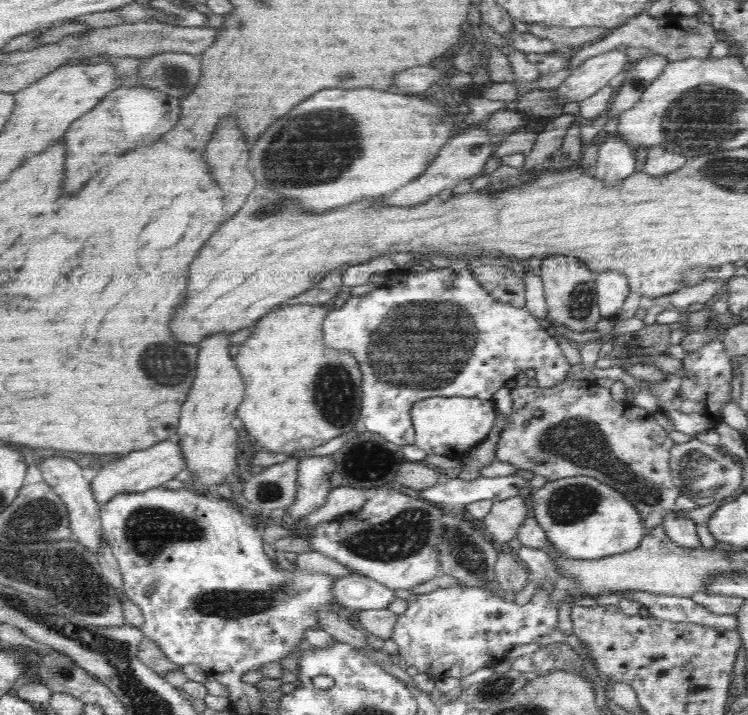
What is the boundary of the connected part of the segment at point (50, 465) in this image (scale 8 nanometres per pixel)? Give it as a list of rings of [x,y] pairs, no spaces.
[[[48,458],[38,462],[43,481],[49,484],[53,491],[62,499],[70,517],[70,531],[76,536],[76,541],[86,546],[91,553],[98,553],[106,543],[105,531],[101,522],[101,504],[93,497],[90,482],[82,475],[83,468],[76,461],[66,458]]]

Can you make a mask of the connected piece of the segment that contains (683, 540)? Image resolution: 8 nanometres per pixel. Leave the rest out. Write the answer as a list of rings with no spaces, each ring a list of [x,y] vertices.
[[[671,511],[661,526],[674,545],[686,549],[702,548],[696,532],[697,525],[692,520],[688,520],[684,512]]]

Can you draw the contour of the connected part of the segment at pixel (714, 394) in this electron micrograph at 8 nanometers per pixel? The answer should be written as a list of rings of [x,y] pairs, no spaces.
[[[723,325],[706,326],[708,329],[716,331],[716,338],[710,340],[708,344],[702,344],[693,354],[682,358],[684,370],[680,372],[663,372],[665,375],[661,383],[646,383],[648,391],[656,397],[656,403],[660,407],[658,412],[670,416],[675,426],[684,434],[697,436],[704,430],[716,428],[721,421],[722,407],[731,399],[732,392],[732,358],[725,351],[723,343]]]

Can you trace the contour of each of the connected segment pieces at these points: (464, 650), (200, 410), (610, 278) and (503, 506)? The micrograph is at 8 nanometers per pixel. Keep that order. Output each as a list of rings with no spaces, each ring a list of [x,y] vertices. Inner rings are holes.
[[[548,587],[539,588],[530,602],[518,605],[515,601],[506,602],[502,597],[492,595],[482,588],[438,588],[429,594],[417,595],[407,600],[408,608],[398,614],[394,624],[392,640],[398,645],[403,667],[418,669],[433,680],[442,678],[459,678],[468,676],[481,667],[494,667],[506,659],[507,653],[515,644],[530,644],[538,642],[552,630],[558,629],[558,606],[552,600],[552,590]]]
[[[216,332],[216,334],[210,334],[210,338],[200,340],[196,380],[194,380],[190,392],[188,392],[188,396],[181,406],[179,425],[175,432],[174,438],[179,441],[183,459],[186,461],[186,469],[193,474],[191,479],[185,482],[185,488],[193,488],[195,494],[212,493],[217,485],[230,480],[228,474],[236,470],[236,454],[238,454],[238,446],[236,446],[237,433],[230,425],[230,422],[236,417],[237,408],[244,398],[245,386],[237,369],[238,366],[229,353],[230,335],[230,332]]]
[[[596,272],[595,278],[601,319],[614,319],[631,291],[627,278],[619,272]]]
[[[520,495],[501,501],[494,501],[490,513],[482,519],[491,541],[508,543],[516,539],[521,523],[526,521],[529,511]]]

